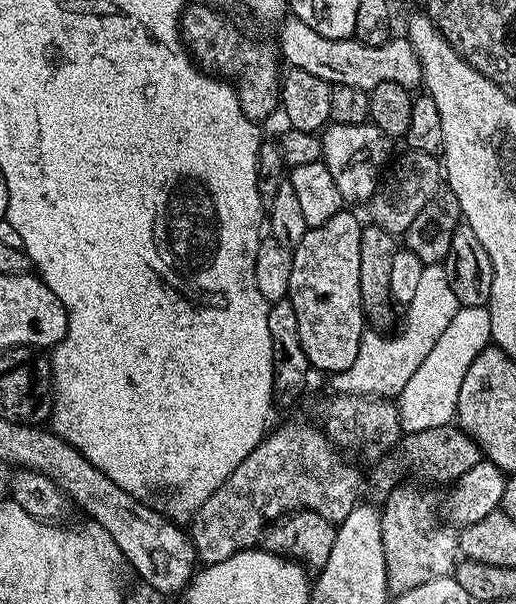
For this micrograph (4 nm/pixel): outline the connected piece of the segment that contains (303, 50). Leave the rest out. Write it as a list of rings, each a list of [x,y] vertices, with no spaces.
[[[290,17],[281,24],[278,31],[278,51],[281,62],[287,68],[304,69],[331,85],[352,85],[356,89],[369,91],[384,81],[404,85],[411,89],[422,83],[422,66],[412,49],[409,39],[391,37],[384,45],[364,45],[356,38],[329,39],[320,37],[316,29],[308,29],[304,21]]]

